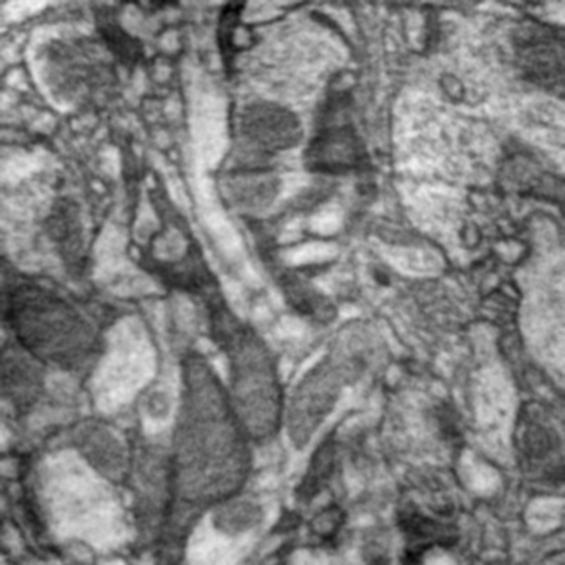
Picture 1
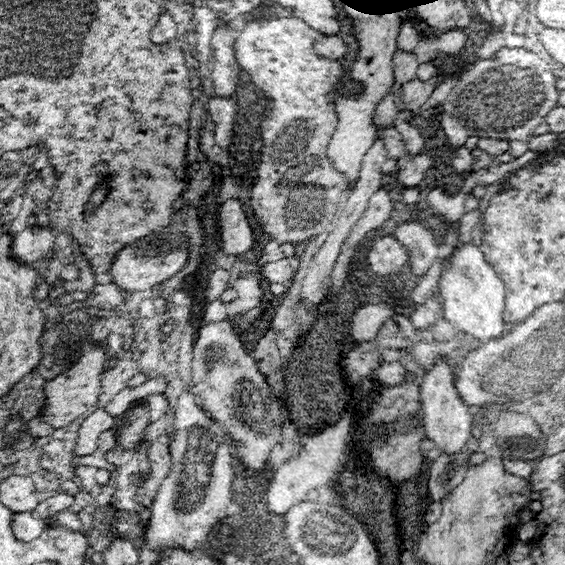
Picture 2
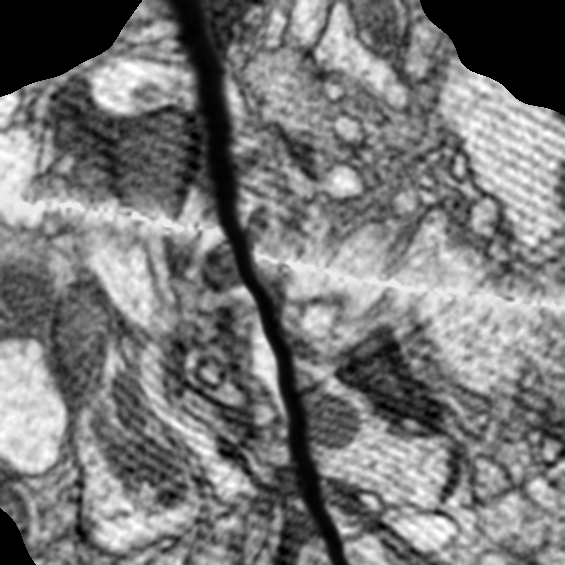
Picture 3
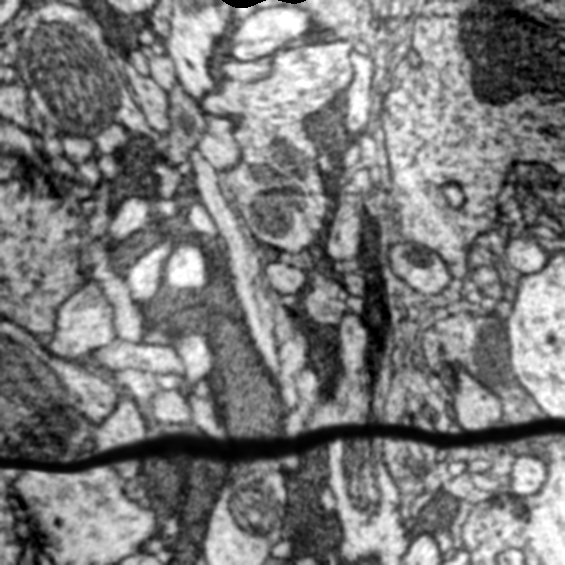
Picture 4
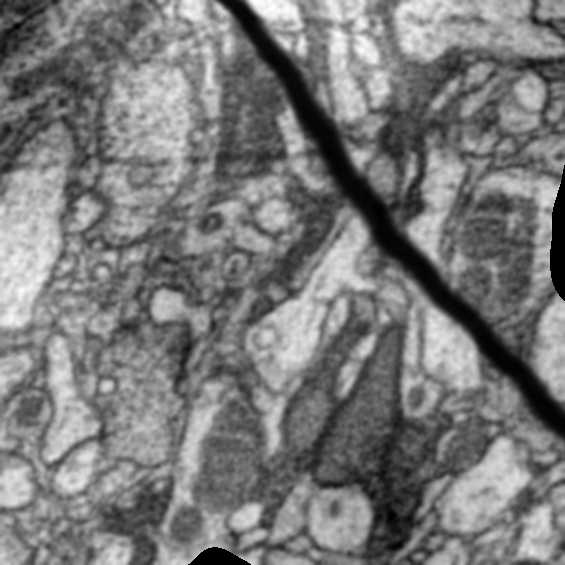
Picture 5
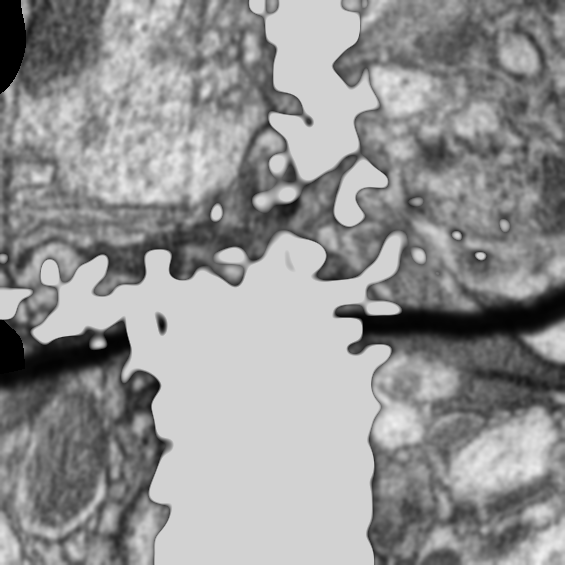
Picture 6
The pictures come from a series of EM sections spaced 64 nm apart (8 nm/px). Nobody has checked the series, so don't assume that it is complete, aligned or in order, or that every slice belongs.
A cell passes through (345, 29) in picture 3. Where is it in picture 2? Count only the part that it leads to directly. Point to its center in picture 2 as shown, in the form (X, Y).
(73, 393)

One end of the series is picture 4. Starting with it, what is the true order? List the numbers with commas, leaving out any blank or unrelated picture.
4, 2, 6, 1, 3, 5

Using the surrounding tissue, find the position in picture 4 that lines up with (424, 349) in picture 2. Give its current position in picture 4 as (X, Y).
(138, 374)

